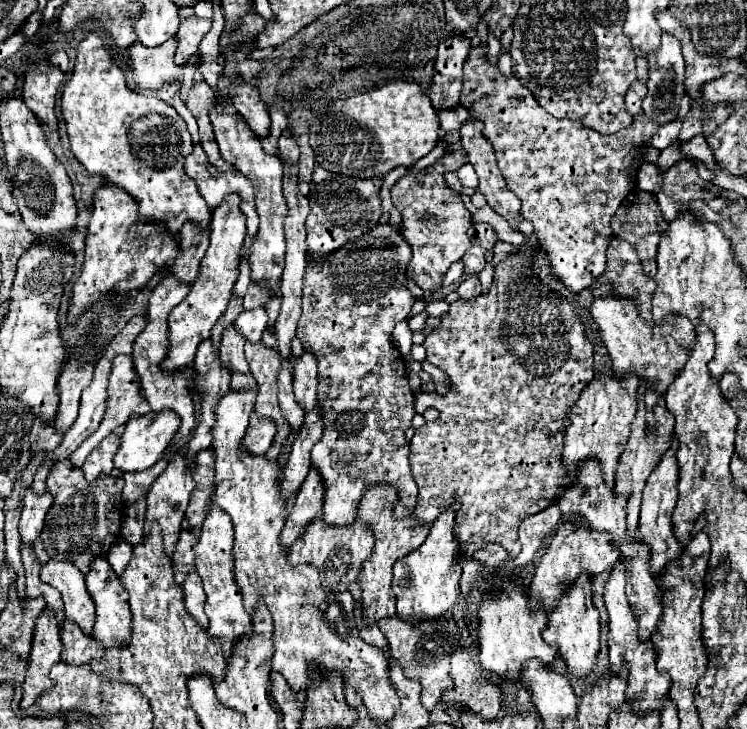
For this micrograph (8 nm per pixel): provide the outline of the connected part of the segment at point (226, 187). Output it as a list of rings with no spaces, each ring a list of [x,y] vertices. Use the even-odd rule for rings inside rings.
[[[196,144],[192,154],[186,156],[186,174],[190,174],[190,178],[194,178],[202,198],[206,198],[210,208],[219,206],[228,194],[238,192],[242,196],[240,208],[248,220],[248,236],[250,238],[256,236],[256,216],[252,216],[254,190],[252,190],[252,182],[242,172],[238,172],[238,170],[232,170],[232,172],[214,170],[214,166],[208,162],[202,146]]]

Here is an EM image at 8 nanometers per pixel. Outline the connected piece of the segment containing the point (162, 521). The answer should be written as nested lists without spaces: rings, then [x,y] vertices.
[[[182,452],[174,454],[172,460],[168,462],[168,468],[154,480],[150,492],[148,492],[148,510],[146,510],[146,526],[144,532],[150,530],[152,522],[158,522],[162,528],[162,538],[164,538],[164,548],[166,554],[172,556],[174,554],[174,546],[178,542],[178,534],[180,534],[180,522],[184,518],[186,506],[188,506],[188,496],[194,490],[196,482],[192,478],[192,472],[186,468],[186,458]]]

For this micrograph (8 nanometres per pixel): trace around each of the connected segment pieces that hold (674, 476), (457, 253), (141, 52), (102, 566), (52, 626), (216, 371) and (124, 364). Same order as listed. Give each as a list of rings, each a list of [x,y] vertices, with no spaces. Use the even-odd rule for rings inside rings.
[[[674,434],[670,450],[666,450],[666,454],[662,456],[662,462],[658,462],[658,466],[654,468],[654,474],[650,474],[646,488],[642,492],[642,510],[640,510],[640,538],[642,542],[646,542],[648,546],[652,546],[652,558],[650,558],[650,572],[654,576],[658,576],[664,566],[676,558],[680,558],[682,554],[682,544],[676,540],[674,536],[674,526],[672,526],[672,512],[678,500],[678,464],[676,464],[676,450],[678,450],[678,438]]]
[[[460,142],[448,144],[446,154],[436,160],[434,164],[422,168],[416,176],[403,176],[390,191],[391,200],[394,206],[402,212],[404,222],[402,222],[402,234],[406,240],[412,244],[412,262],[408,266],[408,278],[416,282],[422,290],[436,292],[442,286],[442,276],[450,268],[450,264],[458,262],[464,252],[472,246],[468,238],[468,228],[472,226],[472,216],[462,204],[460,196],[448,188],[444,174],[446,166],[450,164],[450,172],[456,172],[460,166],[464,166],[468,160],[466,150],[462,148]]]
[[[168,40],[162,46],[146,48],[142,44],[130,46],[134,82],[142,90],[160,90],[164,84],[174,82],[184,66],[174,64],[176,40]]]
[[[94,558],[90,572],[86,574],[86,584],[88,584],[88,592],[96,604],[94,638],[98,638],[98,642],[102,646],[116,646],[116,644],[128,642],[130,640],[130,622],[132,622],[130,608],[128,608],[128,594],[120,586],[120,580],[114,574],[114,570],[106,558]]]
[[[44,608],[36,620],[30,666],[22,686],[24,688],[24,696],[20,702],[22,710],[32,706],[42,692],[52,688],[54,682],[50,678],[50,668],[60,660],[60,652],[62,652],[62,642],[60,642],[56,614],[50,608]]]
[[[206,338],[202,346],[196,352],[194,360],[194,382],[196,382],[196,394],[202,404],[202,414],[200,414],[200,424],[194,432],[194,438],[188,442],[188,458],[194,456],[196,452],[204,450],[212,442],[210,428],[214,424],[214,406],[226,390],[230,390],[230,372],[222,362],[218,362],[218,350],[212,346],[212,338]]]
[[[116,356],[114,362],[112,362],[110,388],[108,388],[108,408],[106,408],[104,420],[102,420],[100,428],[98,428],[90,438],[86,438],[86,440],[82,442],[82,446],[70,456],[70,462],[80,468],[82,462],[86,460],[86,456],[88,456],[88,454],[100,444],[100,440],[104,440],[114,428],[124,426],[132,414],[146,414],[146,412],[150,412],[150,404],[146,402],[144,392],[142,392],[142,388],[140,388],[140,378],[138,378],[138,374],[136,374],[136,370],[134,370],[134,360],[132,360],[132,356],[120,356],[120,358]]]

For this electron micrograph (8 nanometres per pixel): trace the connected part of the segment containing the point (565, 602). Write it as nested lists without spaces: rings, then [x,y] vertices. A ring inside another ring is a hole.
[[[582,574],[566,594],[558,600],[558,606],[554,606],[554,614],[548,616],[546,630],[542,630],[542,638],[550,644],[558,646],[560,656],[566,660],[568,670],[574,676],[586,676],[594,666],[596,666],[596,654],[598,654],[598,638],[600,638],[600,620],[598,620],[598,610],[592,604],[592,582],[588,574]]]

